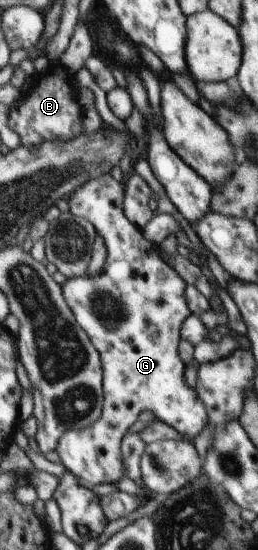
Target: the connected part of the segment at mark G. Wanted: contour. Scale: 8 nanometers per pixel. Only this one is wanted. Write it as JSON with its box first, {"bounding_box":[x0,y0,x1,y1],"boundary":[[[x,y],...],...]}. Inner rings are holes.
{"bounding_box":[56,174,208,488],"boundary":[[[111,174],[99,176],[77,188],[68,197],[70,212],[78,218],[90,221],[98,234],[102,235],[107,248],[105,265],[96,276],[75,276],[61,285],[66,304],[71,308],[75,321],[89,336],[99,352],[102,363],[102,390],[104,407],[102,417],[84,430],[66,431],[59,440],[56,451],[62,463],[71,473],[84,481],[86,488],[99,483],[116,484],[127,477],[126,467],[120,450],[123,436],[137,421],[145,409],[153,411],[156,419],[179,430],[189,441],[195,439],[206,426],[208,417],[204,403],[185,379],[186,364],[178,354],[182,323],[192,314],[186,297],[186,283],[163,259],[158,244],[147,241],[144,232],[131,223],[124,208],[124,186]]]}

